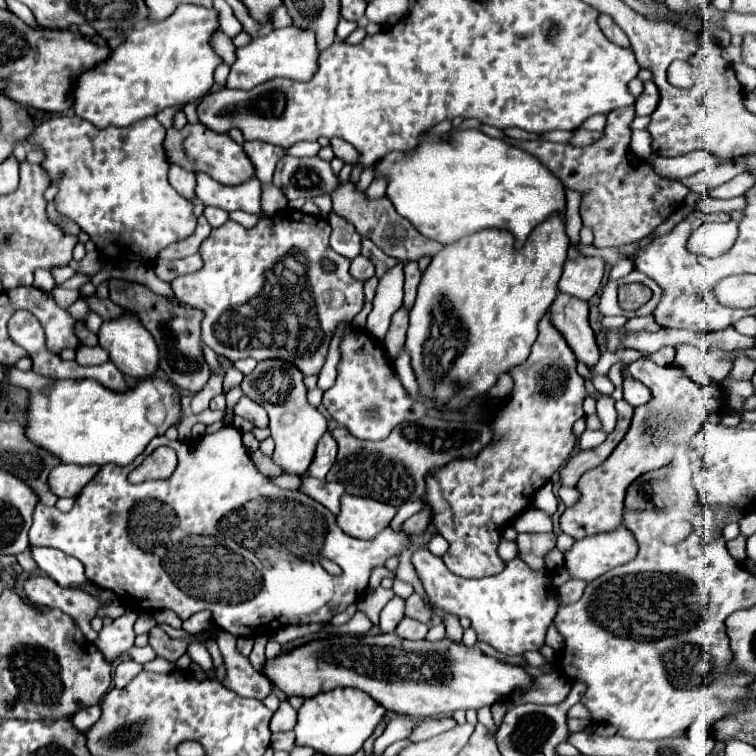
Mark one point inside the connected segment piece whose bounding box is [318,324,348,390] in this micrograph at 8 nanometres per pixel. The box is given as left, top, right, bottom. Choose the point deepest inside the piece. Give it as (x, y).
(327, 375)

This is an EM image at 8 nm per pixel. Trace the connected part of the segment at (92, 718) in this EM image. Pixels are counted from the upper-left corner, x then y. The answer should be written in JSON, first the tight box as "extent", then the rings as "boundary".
{"extent":[72,706,100,732],"boundary":[[[88,706],[88,708],[78,710],[72,716],[72,722],[76,724],[76,728],[80,728],[80,732],[86,732],[98,718],[100,718],[100,708],[98,706]]]}

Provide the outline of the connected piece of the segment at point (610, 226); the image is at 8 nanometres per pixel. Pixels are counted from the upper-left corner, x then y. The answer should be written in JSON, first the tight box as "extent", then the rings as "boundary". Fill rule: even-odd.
{"extent":[504,104,690,248],"boundary":[[[634,104],[612,110],[608,114],[608,124],[606,124],[604,136],[600,140],[596,140],[594,144],[584,146],[584,148],[576,148],[576,146],[570,146],[570,144],[546,142],[546,140],[540,140],[540,138],[536,138],[536,140],[516,140],[516,138],[508,138],[508,136],[504,138],[504,142],[512,144],[512,146],[518,146],[518,148],[530,152],[532,156],[536,156],[540,162],[544,162],[546,168],[550,168],[560,180],[564,180],[566,188],[576,190],[576,192],[582,194],[580,216],[582,216],[584,226],[592,228],[592,232],[594,232],[594,242],[592,244],[596,248],[620,248],[624,244],[638,242],[640,238],[648,236],[654,228],[658,228],[674,210],[678,210],[684,204],[686,196],[690,194],[690,190],[682,182],[660,178],[650,168],[650,164],[646,164],[644,160],[640,160],[632,154],[632,150],[630,150],[632,130],[628,128],[632,118],[634,118]]]}

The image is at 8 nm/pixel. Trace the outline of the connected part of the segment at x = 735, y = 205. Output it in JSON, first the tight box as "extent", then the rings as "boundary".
{"extent":[694,196,746,214],"boundary":[[[702,196],[698,200],[698,204],[694,206],[694,210],[704,212],[704,214],[716,214],[716,212],[732,212],[732,210],[742,210],[746,204],[744,196],[740,198],[732,198],[732,200],[718,200],[712,196]]]}

